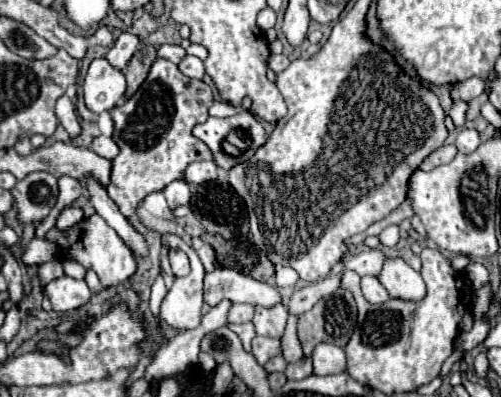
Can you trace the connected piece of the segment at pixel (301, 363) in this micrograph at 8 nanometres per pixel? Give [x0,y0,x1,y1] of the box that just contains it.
[285,357,313,379]

